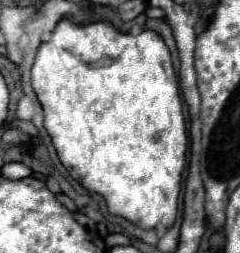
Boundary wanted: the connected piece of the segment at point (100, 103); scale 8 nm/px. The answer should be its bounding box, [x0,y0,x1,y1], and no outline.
[32,19,188,229]

